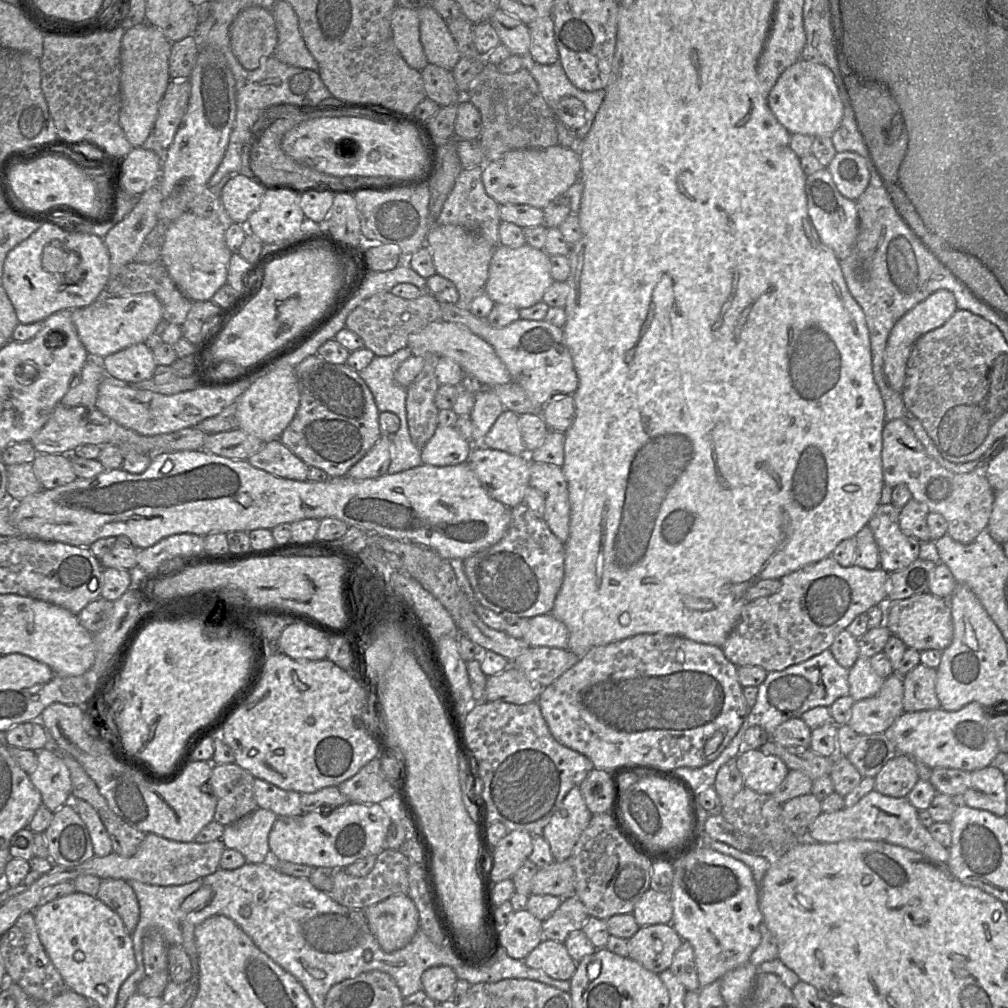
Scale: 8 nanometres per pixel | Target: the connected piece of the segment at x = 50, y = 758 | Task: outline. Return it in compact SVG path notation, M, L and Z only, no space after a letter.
M46 747L36 753L37 765L29 774L33 786L41 795L42 805L52 813L71 799L70 772L60 753L53 747Z

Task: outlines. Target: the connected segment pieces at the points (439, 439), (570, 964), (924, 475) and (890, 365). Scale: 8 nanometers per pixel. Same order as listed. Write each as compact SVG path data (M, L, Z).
M438 426L421 449L422 463L444 467L465 462L474 447L454 427Z
M554 940L542 941L524 962L528 967L542 970L555 980L571 980L577 968L564 943Z
M902 420L886 422L882 431L882 475L884 485L891 488L904 484L912 498L926 505L929 512L943 516L947 522L946 534L961 544L969 544L986 529L994 493L984 470L954 473L941 466L925 450L914 431Z
M938 290L915 305L896 322L888 336L884 351L884 375L893 390L902 393L907 361L915 342L925 333L945 324L956 310L953 294L947 290Z

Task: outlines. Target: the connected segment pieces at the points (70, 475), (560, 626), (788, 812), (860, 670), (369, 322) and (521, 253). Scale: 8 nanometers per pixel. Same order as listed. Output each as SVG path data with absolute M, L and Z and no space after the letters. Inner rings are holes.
M37 454L32 466L44 490L54 489L77 479L67 454Z
M551 613L529 618L524 639L530 647L568 648L569 632L566 625Z
M811 793L792 798L782 804L783 821L793 833L802 833L820 813L820 800Z
M858 657L848 671L849 696L860 701L876 695L884 682L872 668L871 657Z
M381 291L363 300L352 310L347 316L345 325L362 338L365 347L375 356L390 356L407 347L410 334L439 320L441 320L440 303L429 292L424 292L415 299L403 299L391 291Z
M526 243L517 248L498 244L490 260L488 278L483 292L493 303L520 310L542 301L545 291L553 281L549 272L548 255L543 249L531 247Z

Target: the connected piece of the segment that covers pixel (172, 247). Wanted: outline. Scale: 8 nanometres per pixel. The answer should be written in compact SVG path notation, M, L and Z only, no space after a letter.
M191 211L183 213L166 228L160 261L178 289L193 302L209 301L227 283L232 252L225 242L225 220L210 220Z

